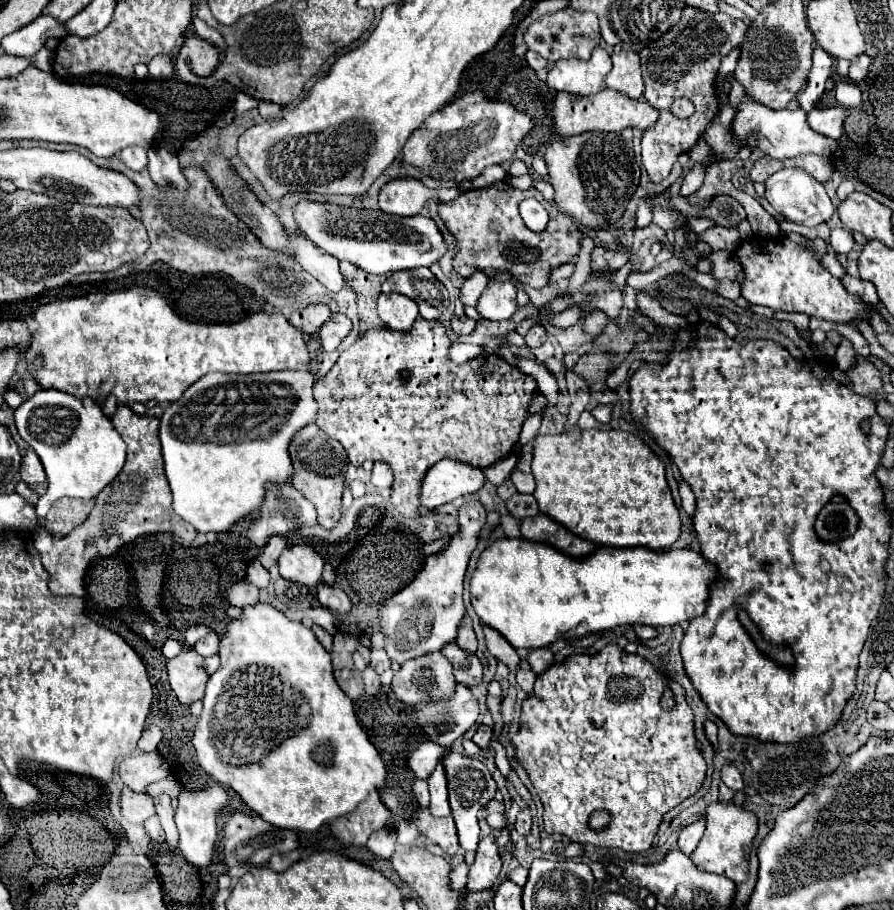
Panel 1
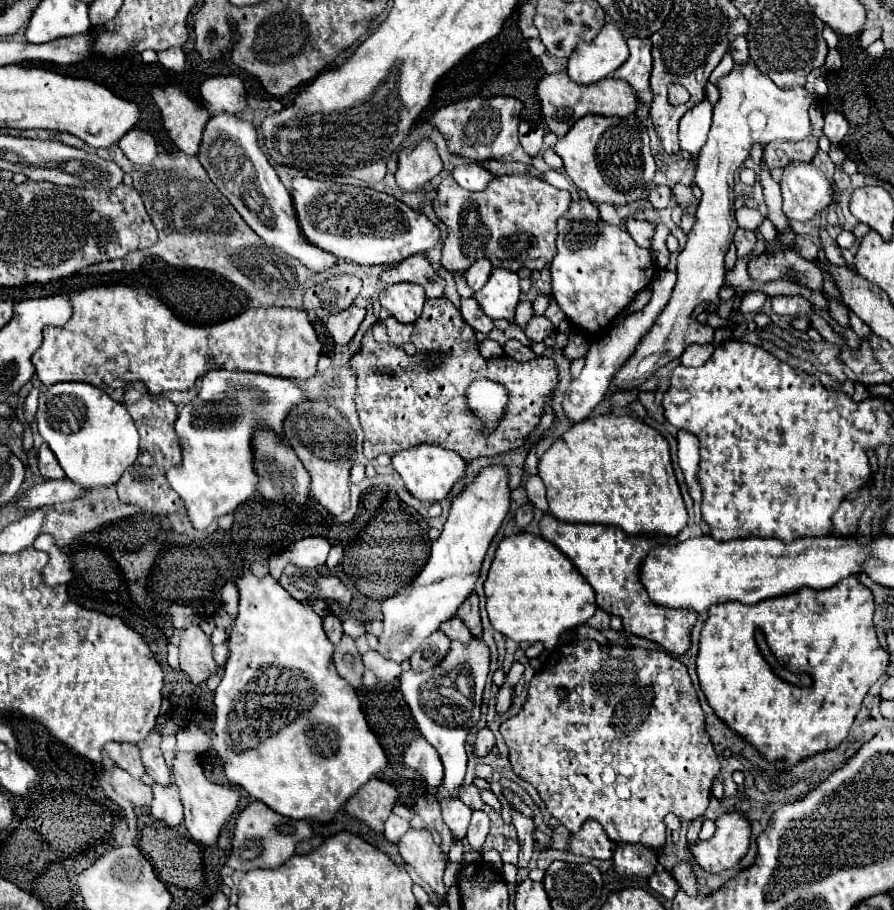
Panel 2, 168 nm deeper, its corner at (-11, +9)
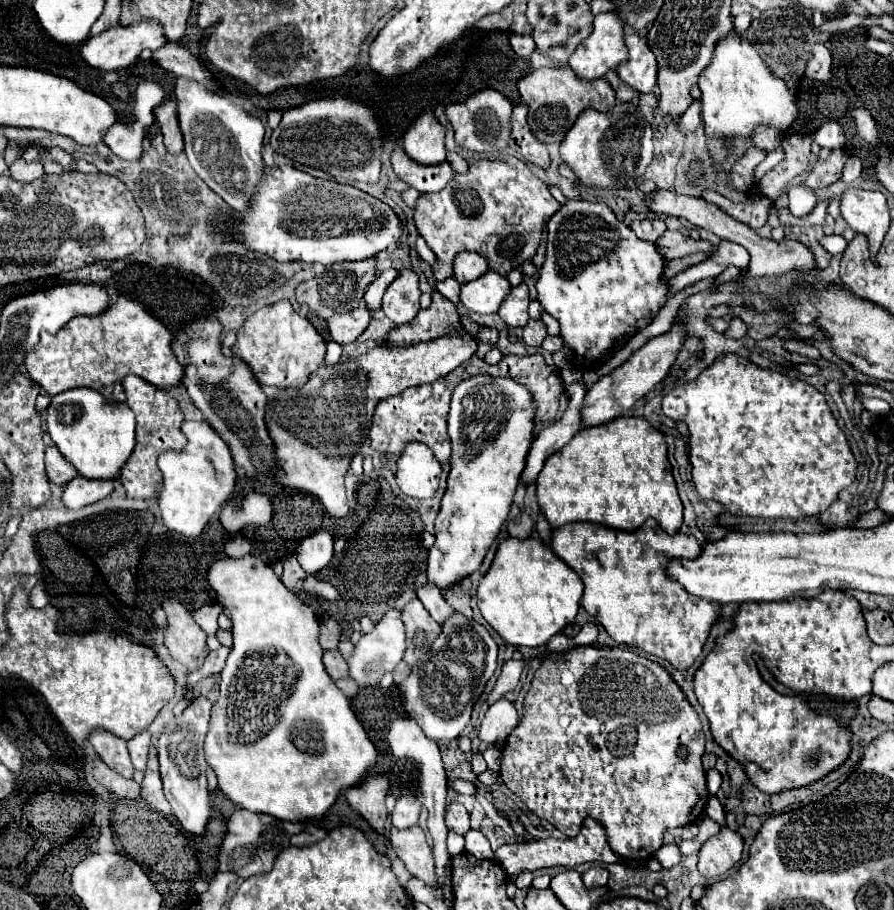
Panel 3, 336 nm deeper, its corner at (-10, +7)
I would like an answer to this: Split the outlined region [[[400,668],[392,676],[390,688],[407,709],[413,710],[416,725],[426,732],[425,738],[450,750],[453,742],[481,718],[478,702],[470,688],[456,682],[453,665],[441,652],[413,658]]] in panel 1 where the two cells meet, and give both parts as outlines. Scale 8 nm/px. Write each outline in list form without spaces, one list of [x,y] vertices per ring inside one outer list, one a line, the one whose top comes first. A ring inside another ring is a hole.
[[[441,652],[413,658],[413,660],[404,662],[400,668],[392,676],[390,688],[393,689],[399,701],[407,706],[407,709],[418,709],[434,701],[450,701],[450,698],[454,697],[458,683],[455,679],[453,665]]]
[[[457,684],[450,701],[434,701],[414,709],[415,723],[426,732],[425,738],[450,750],[453,742],[480,720],[477,703],[470,688]]]

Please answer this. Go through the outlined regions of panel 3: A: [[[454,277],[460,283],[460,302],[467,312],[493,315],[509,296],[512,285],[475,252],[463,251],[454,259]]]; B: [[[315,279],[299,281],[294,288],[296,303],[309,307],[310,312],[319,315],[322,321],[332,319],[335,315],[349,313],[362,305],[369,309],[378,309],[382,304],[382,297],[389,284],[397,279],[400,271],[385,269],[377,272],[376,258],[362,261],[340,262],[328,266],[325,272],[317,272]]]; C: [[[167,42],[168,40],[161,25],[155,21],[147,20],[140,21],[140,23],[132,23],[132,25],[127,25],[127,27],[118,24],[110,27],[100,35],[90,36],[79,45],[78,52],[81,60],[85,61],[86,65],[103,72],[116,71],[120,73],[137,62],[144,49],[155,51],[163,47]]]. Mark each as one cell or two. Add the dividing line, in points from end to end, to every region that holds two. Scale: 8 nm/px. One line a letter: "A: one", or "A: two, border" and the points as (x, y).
A: two, border (489, 267), (477, 278), (460, 284)
B: two, border (377, 272), (364, 290), (364, 304)
C: one

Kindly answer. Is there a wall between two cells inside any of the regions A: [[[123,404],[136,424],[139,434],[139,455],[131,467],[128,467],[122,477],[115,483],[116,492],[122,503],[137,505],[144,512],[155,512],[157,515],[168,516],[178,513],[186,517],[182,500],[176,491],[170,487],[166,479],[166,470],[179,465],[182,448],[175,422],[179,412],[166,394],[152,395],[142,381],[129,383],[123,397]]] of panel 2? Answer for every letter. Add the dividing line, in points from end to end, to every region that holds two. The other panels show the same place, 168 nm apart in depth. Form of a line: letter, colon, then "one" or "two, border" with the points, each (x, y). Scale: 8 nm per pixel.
A: one

